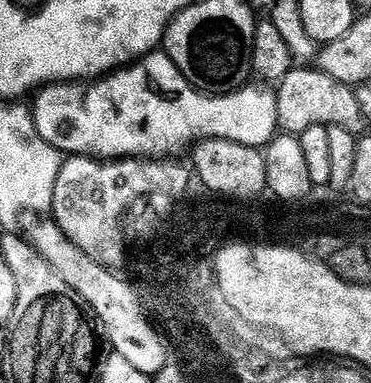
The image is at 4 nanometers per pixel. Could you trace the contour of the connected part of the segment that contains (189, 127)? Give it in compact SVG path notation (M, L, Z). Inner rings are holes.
M154 51L132 65L126 65L108 77L88 83L66 81L47 85L36 90L31 101L33 122L62 155L92 157L101 162L120 161L122 158L173 159L198 141L223 139L240 145L264 147L275 136L275 121L271 107L276 106L277 95L272 88L256 89L253 83L224 95L199 93L193 84L182 75L179 67L163 51Z

